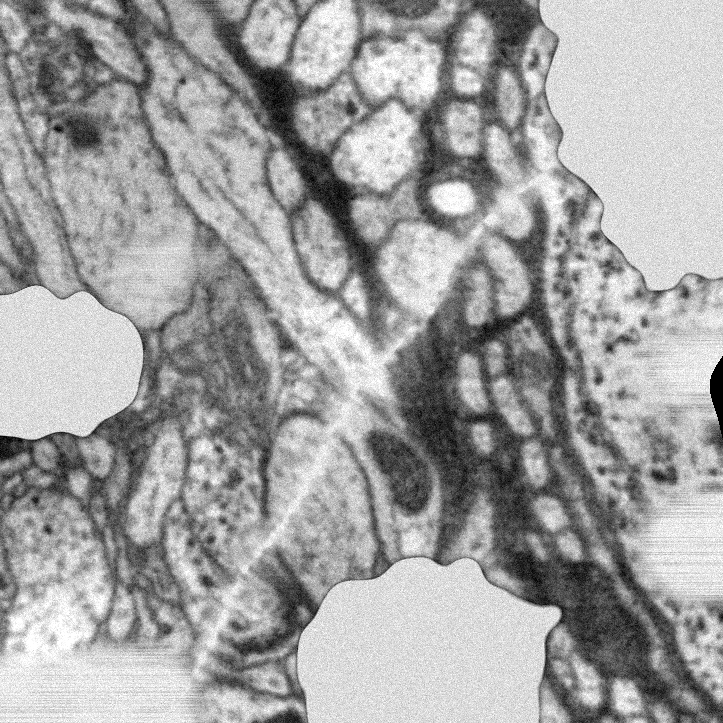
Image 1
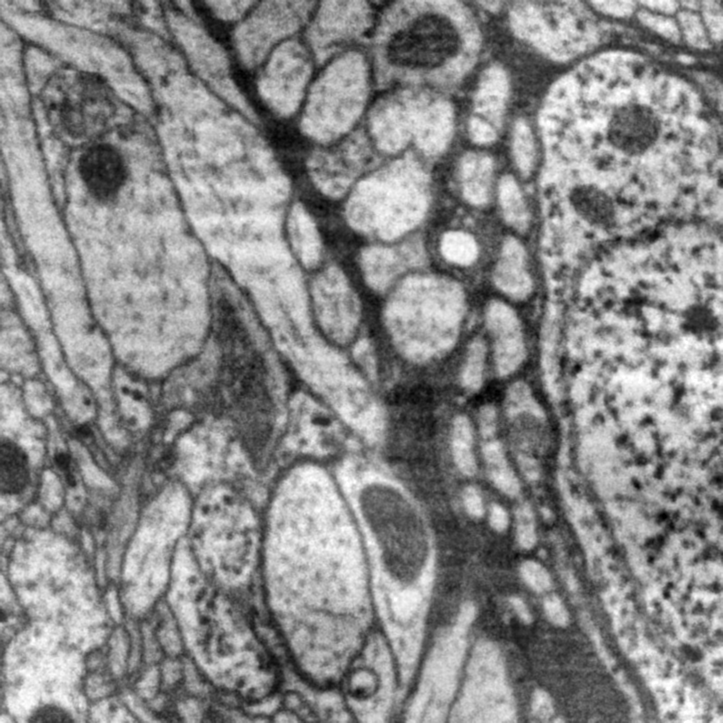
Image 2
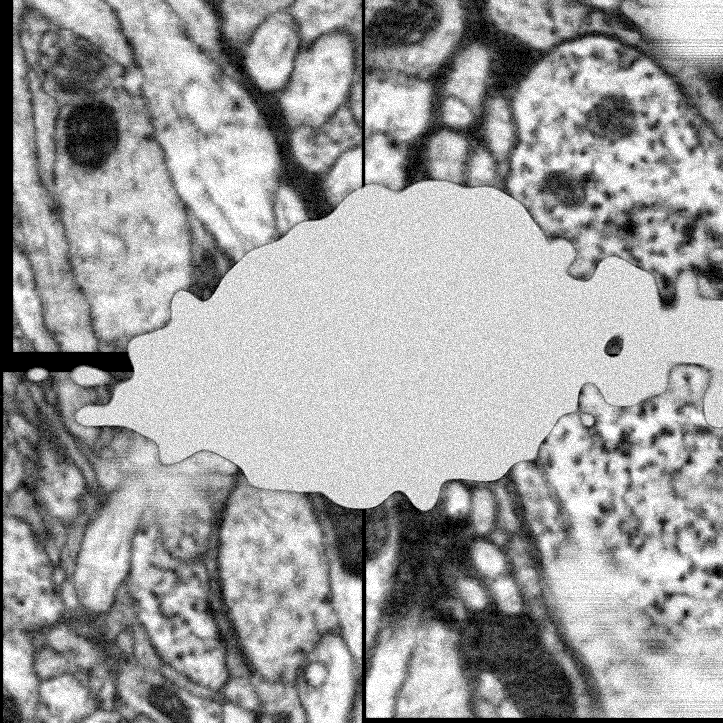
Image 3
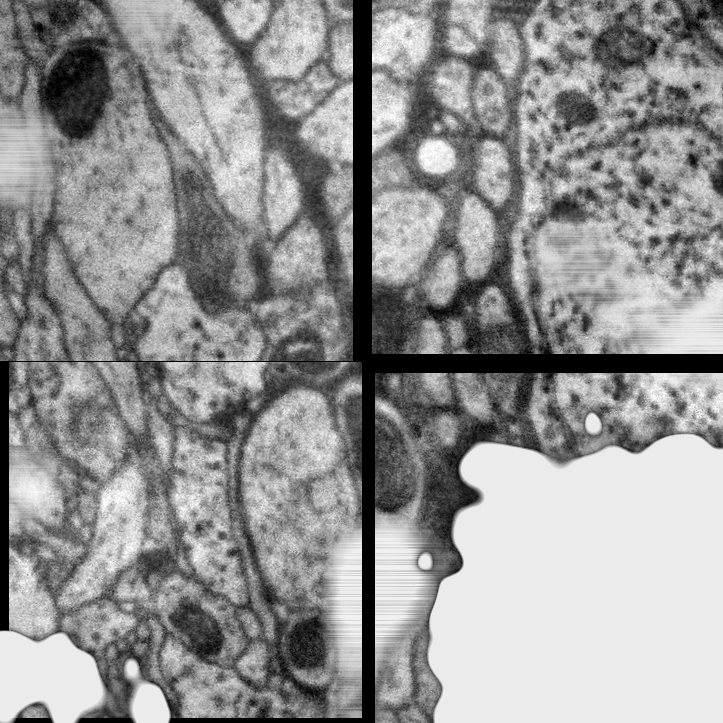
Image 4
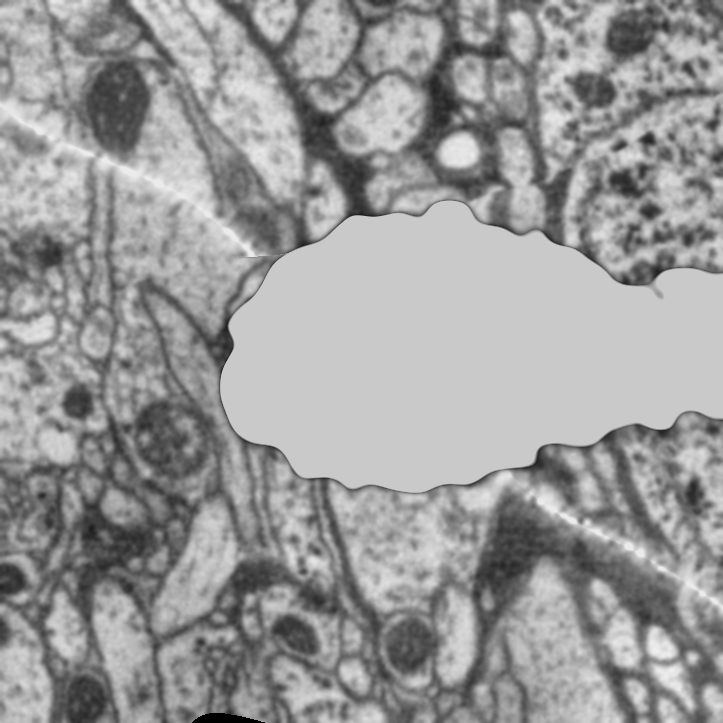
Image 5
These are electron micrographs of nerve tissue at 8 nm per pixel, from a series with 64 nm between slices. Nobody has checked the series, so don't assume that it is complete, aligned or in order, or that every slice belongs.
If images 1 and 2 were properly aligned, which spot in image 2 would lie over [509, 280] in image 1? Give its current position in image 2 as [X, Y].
[511, 343]

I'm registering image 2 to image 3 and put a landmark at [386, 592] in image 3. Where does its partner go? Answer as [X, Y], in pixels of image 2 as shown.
[428, 612]

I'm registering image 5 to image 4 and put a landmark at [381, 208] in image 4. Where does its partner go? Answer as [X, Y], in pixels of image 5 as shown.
[410, 205]

